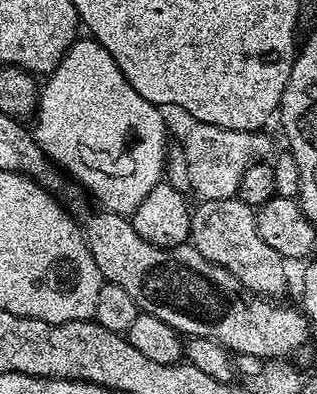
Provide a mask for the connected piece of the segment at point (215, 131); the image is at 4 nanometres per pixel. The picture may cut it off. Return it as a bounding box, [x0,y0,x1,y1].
[185,123,274,201]

